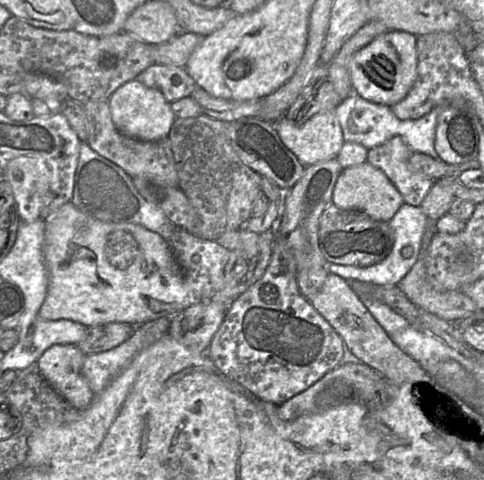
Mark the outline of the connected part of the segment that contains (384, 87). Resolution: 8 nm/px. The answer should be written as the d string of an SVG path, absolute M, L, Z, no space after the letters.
M398 30L380 34L350 57L348 71L352 92L370 102L393 106L406 96L416 80L416 35Z

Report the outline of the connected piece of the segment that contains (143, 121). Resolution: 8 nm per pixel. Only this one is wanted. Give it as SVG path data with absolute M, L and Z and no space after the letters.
M137 79L120 86L108 99L112 120L124 135L141 141L158 141L167 137L176 117L171 102L155 88L150 88Z

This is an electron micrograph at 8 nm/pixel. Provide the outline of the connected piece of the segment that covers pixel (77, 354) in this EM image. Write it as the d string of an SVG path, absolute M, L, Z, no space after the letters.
M55 344L38 359L38 373L74 408L85 410L95 394L83 374L86 355L74 344Z

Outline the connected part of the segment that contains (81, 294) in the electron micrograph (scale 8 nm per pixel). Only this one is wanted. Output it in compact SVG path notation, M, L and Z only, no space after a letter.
M71 201L44 220L48 292L39 312L43 319L67 319L86 327L108 323L139 326L160 318L171 318L191 305L181 268L168 242L156 232L133 223L99 221L79 210Z

